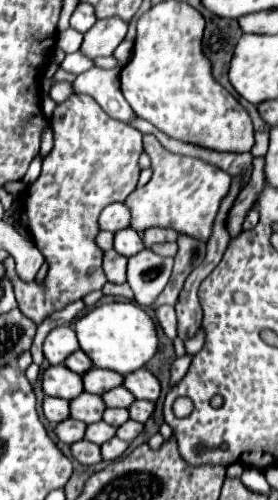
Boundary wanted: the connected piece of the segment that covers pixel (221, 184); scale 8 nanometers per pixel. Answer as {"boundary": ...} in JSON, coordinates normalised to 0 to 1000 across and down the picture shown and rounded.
{"boundary":[[[518,268],[518,304],[547,320],[547,356],[518,376],[489,376],[446,408],[468,420],[468,452],[489,464],[532,456],[612,456],[640,468],[691,472],[719,484],[748,484],[770,452],[770,436],[799,400],[820,392],[835,356],[784,332],[763,332],[719,316],[647,312],[604,304],[554,268]]]}

